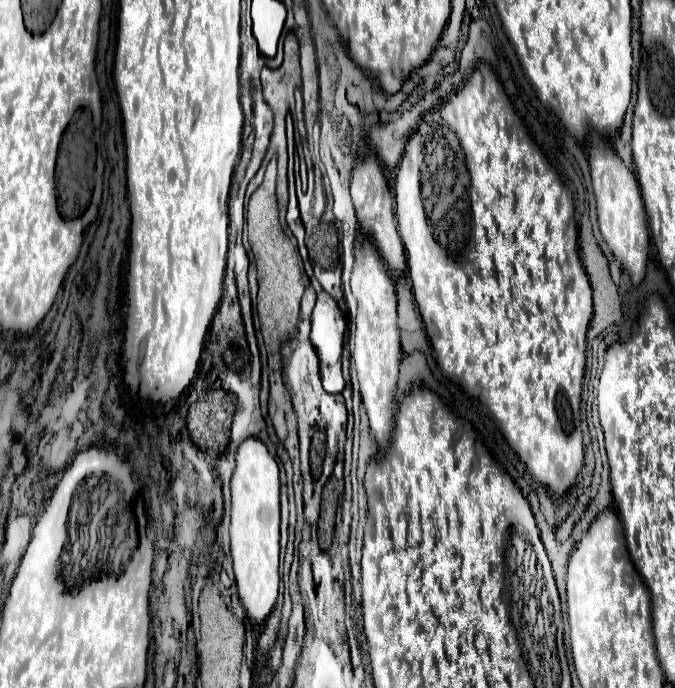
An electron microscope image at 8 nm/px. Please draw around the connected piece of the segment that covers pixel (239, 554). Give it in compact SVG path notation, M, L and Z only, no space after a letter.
M248 438L240 444L236 454L236 470L232 474L232 520L230 520L230 554L238 586L238 598L250 620L264 622L276 606L278 598L278 554L280 554L280 478L278 464L268 448Z

